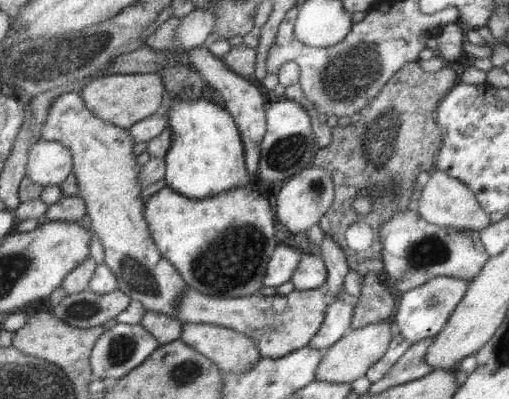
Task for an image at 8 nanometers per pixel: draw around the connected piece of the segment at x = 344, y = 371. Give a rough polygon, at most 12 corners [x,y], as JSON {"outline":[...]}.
{"outline":[[387,323],[350,329],[326,348],[315,381],[351,383],[393,335]]}

